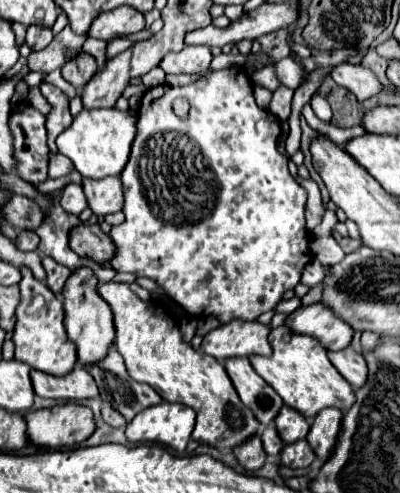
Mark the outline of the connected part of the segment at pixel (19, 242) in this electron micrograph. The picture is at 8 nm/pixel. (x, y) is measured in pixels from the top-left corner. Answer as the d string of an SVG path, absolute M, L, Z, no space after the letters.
M20 230L18 236L16 236L16 246L22 250L22 252L28 252L28 250L36 250L38 248L38 234L36 232L28 232L28 230Z

